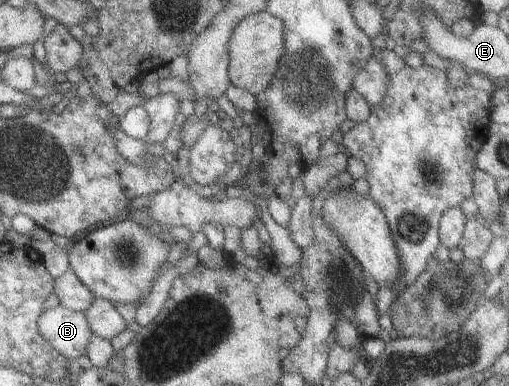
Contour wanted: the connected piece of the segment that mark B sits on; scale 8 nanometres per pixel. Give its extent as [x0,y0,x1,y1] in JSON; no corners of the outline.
[36,305,92,360]

